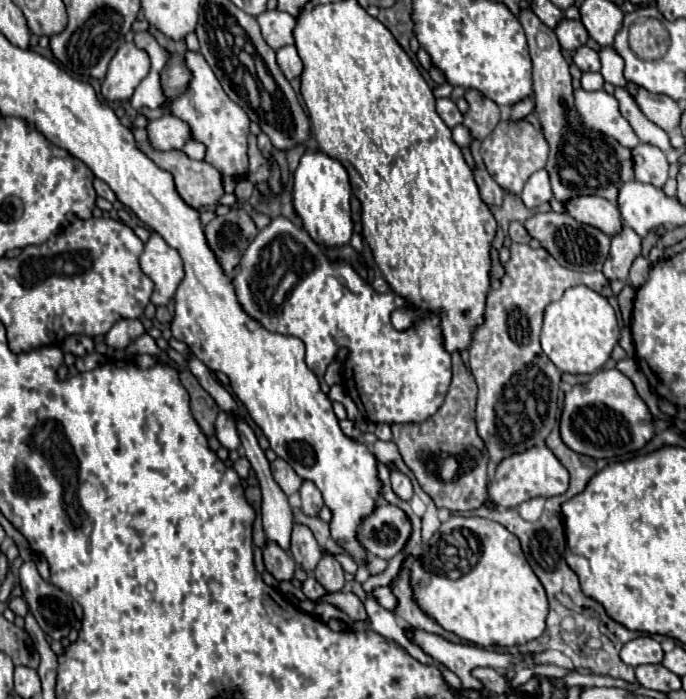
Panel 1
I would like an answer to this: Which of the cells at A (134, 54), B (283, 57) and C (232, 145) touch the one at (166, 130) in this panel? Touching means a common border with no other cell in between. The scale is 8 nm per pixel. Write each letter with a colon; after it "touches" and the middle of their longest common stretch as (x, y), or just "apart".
A: apart
B: apart
C: touches (181, 120)

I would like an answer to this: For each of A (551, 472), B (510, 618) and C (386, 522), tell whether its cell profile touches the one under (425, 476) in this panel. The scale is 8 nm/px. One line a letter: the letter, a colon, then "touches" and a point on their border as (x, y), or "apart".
A: touches (487, 486)
B: touches (457, 513)
C: apart

